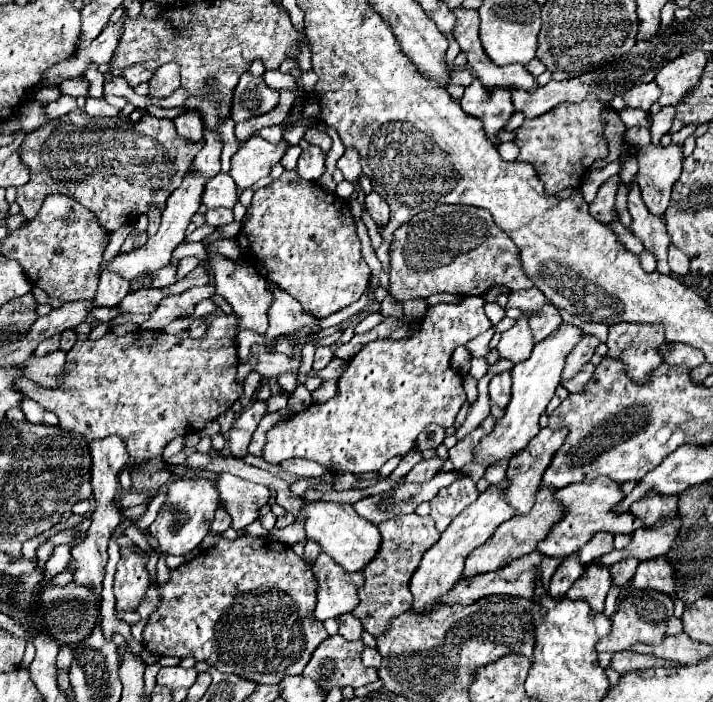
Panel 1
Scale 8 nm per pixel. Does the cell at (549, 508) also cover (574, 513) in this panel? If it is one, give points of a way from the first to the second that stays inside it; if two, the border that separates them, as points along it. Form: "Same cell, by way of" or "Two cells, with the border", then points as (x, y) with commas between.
Two cells, with the border (537, 549), (539, 542), (545, 540), (551, 528), (554, 528), (557, 522), (563, 519), (565, 513), (565, 506), (555, 496), (556, 489)

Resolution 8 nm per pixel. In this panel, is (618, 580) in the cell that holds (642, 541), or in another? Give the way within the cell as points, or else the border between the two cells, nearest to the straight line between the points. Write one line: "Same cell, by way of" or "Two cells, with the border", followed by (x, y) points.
Two cells, with the border (610, 567), (613, 566), (613, 564), (616, 564), (617, 562), (620, 562), (621, 560), (624, 560), (628, 557), (635, 557), (638, 558), (640, 561)

